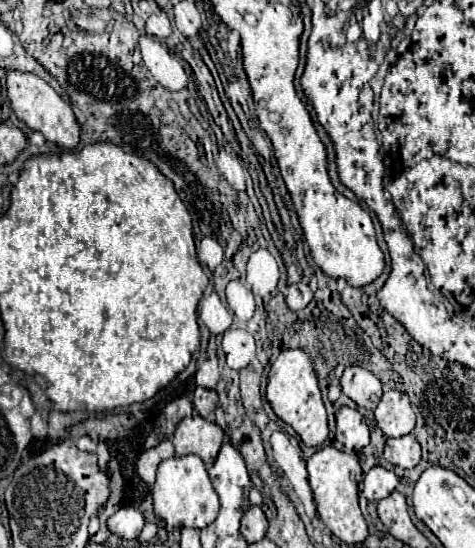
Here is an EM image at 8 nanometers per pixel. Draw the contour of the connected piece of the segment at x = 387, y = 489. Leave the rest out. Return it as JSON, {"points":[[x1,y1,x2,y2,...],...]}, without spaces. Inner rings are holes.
{"points":[[375,465,365,475,365,497,369,501,381,501,389,497,391,491,395,491,397,483,399,483,399,477,393,471]]}

